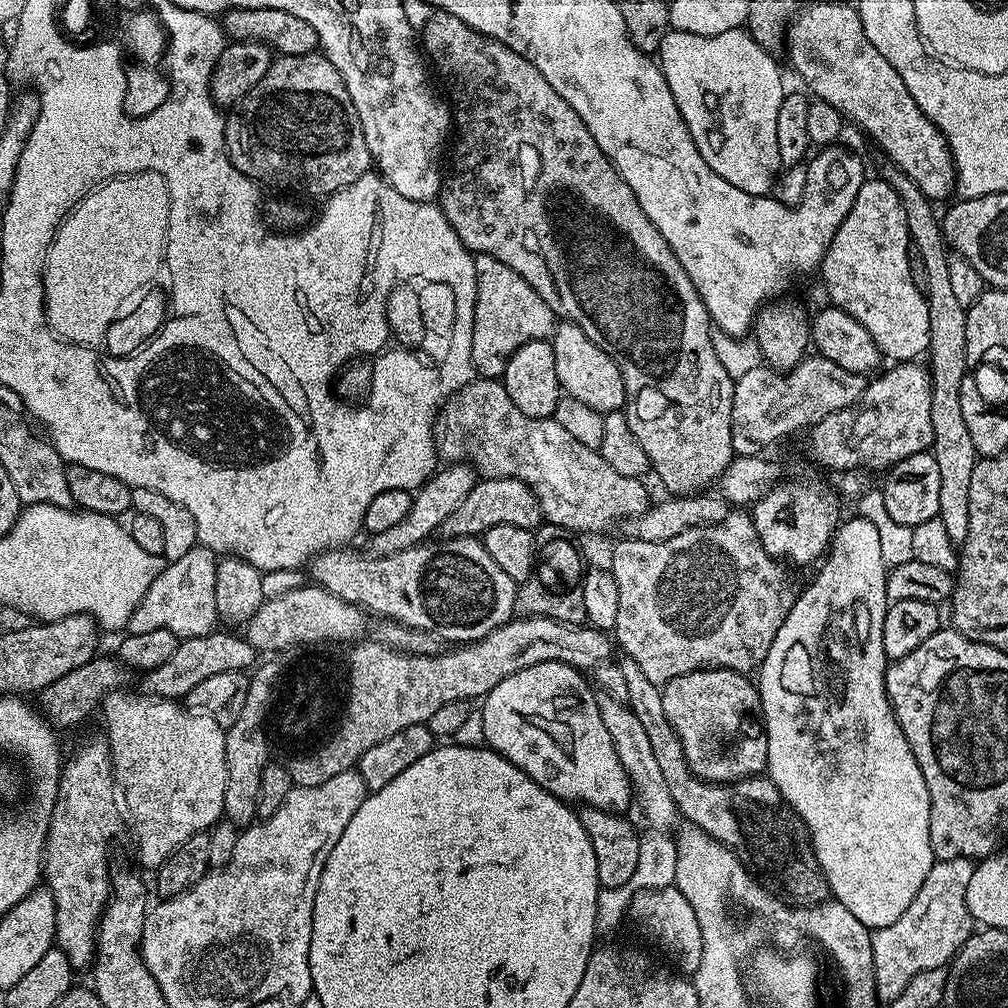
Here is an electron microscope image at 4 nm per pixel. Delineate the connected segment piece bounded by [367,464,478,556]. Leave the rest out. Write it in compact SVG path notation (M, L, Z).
M448 464L441 467L422 487L415 489L410 514L402 518L402 522L398 522L391 530L371 533L369 540L372 541L367 551L373 556L389 556L402 550L421 547L425 543L424 539L431 532L439 533L442 522L446 522L446 518L450 518L450 514L454 514L462 502L466 502L466 494L470 494L477 479L477 473L470 464Z

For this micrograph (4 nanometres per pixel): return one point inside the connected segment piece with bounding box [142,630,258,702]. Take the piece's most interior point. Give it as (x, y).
(196, 659)

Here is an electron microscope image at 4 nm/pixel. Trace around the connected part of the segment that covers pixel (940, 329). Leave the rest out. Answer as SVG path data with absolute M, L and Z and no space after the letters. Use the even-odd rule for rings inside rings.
M884 162L878 172L879 179L891 186L894 194L906 210L906 226L911 247L920 255L920 264L924 267L922 291L928 297L930 310L930 346L926 353L926 367L932 377L932 397L930 398L930 422L934 426L931 454L938 462L938 510L942 526L946 526L950 538L956 545L963 545L970 530L970 474L978 461L974 442L966 430L966 421L962 418L962 409L958 394L962 391L962 378L969 375L970 365L966 358L966 318L967 311L958 302L950 283L948 258L950 249L944 238L944 229L929 200L922 190L908 175L891 162Z

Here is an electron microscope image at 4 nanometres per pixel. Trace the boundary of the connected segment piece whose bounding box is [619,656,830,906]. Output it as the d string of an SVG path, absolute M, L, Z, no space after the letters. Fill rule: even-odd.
M624 656L619 665L622 679L626 682L626 702L634 718L642 722L646 738L650 738L654 758L662 770L662 778L666 778L670 798L674 798L681 817L731 848L737 856L747 858L757 867L754 872L761 881L778 882L781 886L779 895L789 905L815 906L827 901L830 896L828 883L814 852L812 836L802 818L796 815L786 798L782 798L778 786L774 786L774 782L764 774L748 776L732 784L709 784L700 780L688 765L682 742L670 724L670 718L666 718L666 710L662 710L661 685L650 682L650 678L638 670L638 662L634 662L634 658Z

